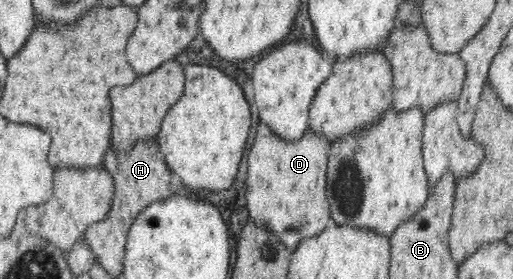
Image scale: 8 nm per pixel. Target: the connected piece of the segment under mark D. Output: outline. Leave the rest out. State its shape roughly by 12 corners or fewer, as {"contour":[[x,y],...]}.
{"contour":[[259,121],[248,217],[293,253],[331,224],[330,144]]}

